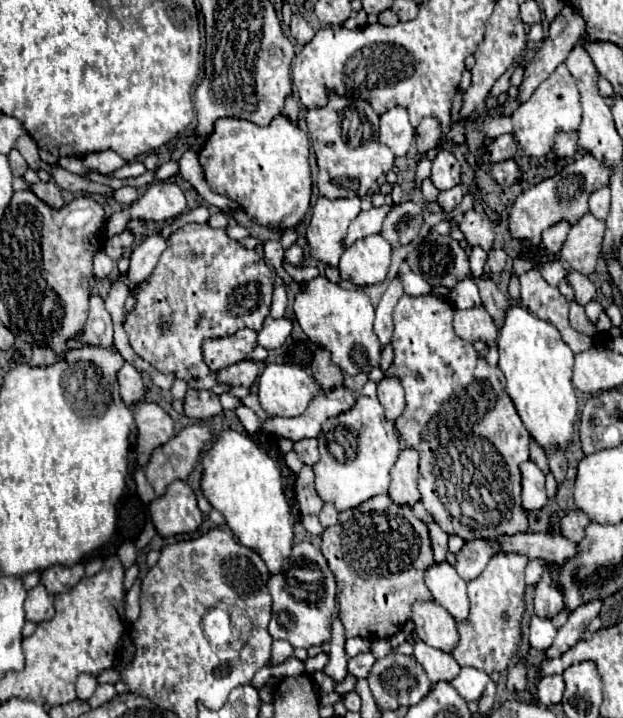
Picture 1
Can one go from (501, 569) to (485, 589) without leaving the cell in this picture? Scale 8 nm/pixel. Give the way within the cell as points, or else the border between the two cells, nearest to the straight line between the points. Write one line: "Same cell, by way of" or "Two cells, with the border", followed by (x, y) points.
Same cell, by way of (493, 580)

